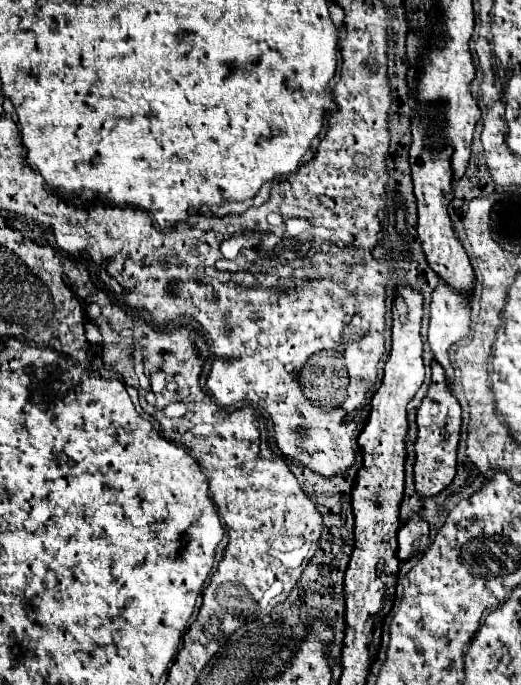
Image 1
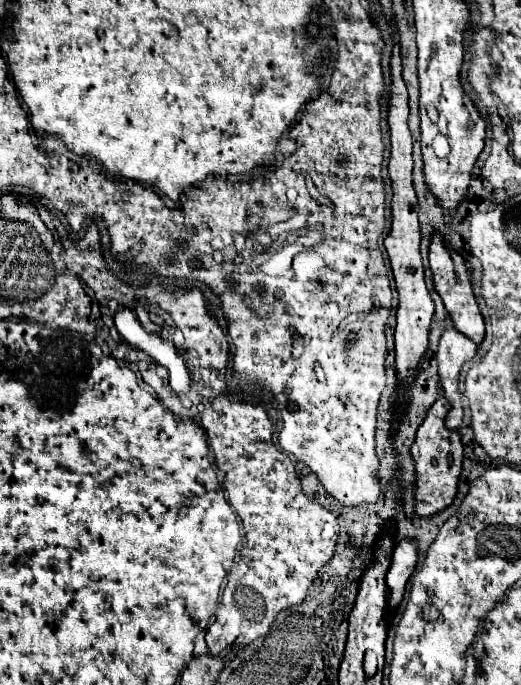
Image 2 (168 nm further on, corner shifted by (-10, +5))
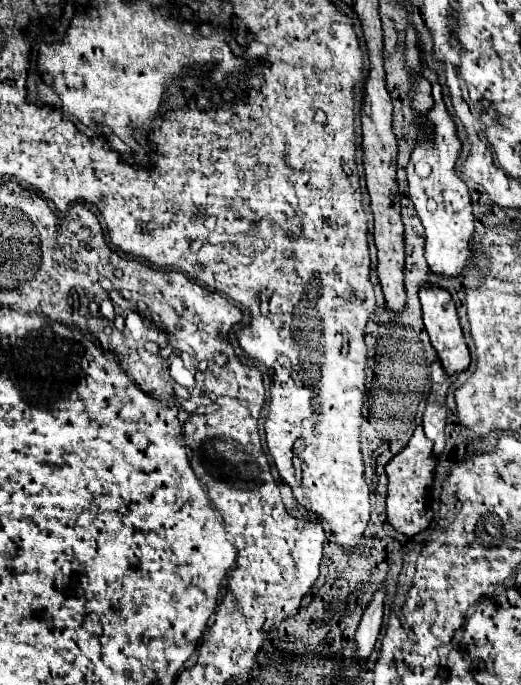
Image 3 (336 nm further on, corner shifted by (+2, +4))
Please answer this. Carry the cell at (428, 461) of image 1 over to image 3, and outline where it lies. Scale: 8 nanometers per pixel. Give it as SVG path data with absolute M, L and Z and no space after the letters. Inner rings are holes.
M422 426L416 428L408 446L386 464L386 476L388 476L386 520L396 532L408 538L426 530L432 520L432 510L428 508L426 498L428 498L430 484L434 478L434 468L436 468L436 456L432 456L432 442L424 436Z

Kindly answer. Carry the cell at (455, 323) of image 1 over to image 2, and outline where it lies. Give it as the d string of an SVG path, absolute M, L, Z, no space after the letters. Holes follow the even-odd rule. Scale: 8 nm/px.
M452 323L446 325L440 345L438 345L438 375L444 387L446 399L452 403L452 409L446 417L446 427L458 429L462 425L462 393L458 391L458 375L462 365L476 355L476 343L466 335L460 335Z

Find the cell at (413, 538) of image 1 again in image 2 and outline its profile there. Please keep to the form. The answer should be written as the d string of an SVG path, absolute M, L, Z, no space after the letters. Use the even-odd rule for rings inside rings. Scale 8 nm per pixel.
M402 539L402 541L398 541L396 547L394 547L390 571L386 573L386 585L390 589L388 603L390 603L392 611L402 601L406 581L412 575L412 571L416 567L416 561L418 561L418 541L416 539Z

